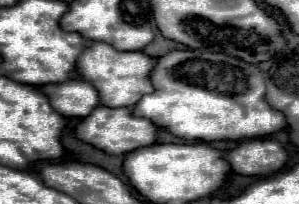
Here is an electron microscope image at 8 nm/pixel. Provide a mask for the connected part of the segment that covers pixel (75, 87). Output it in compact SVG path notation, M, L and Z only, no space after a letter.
M70 78L62 84L44 84L38 90L48 98L50 106L66 118L84 118L98 106L98 94L80 78Z

